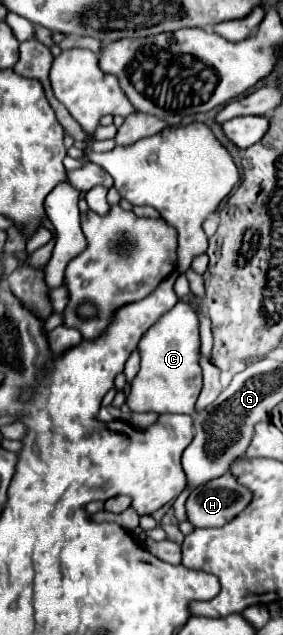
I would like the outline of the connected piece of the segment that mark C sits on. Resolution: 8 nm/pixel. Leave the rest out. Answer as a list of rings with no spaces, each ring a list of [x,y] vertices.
[[[178,301],[170,312],[166,312],[156,324],[152,324],[152,328],[148,328],[138,348],[142,352],[142,364],[126,400],[130,410],[154,410],[160,414],[194,414],[194,404],[202,388],[202,368],[198,364],[198,320],[192,308]]]

